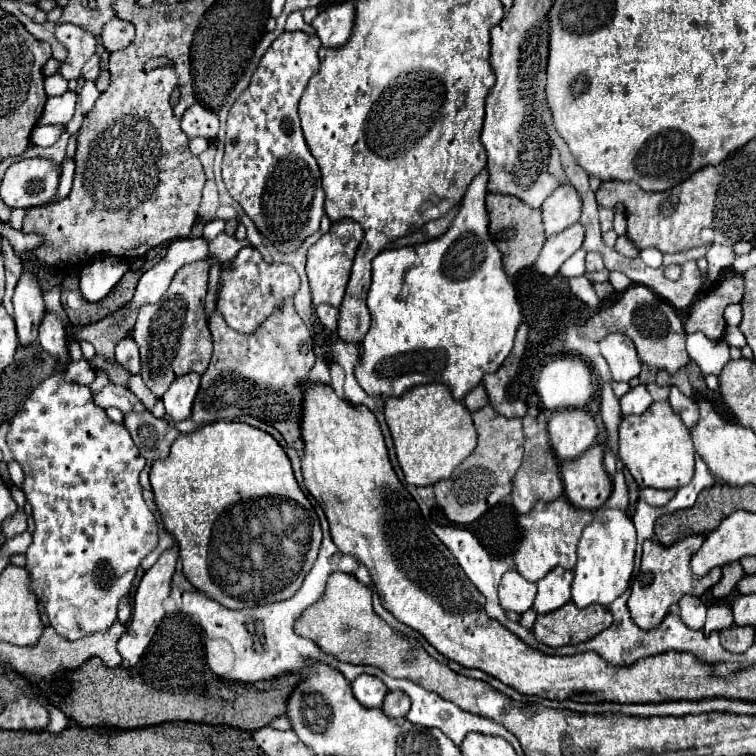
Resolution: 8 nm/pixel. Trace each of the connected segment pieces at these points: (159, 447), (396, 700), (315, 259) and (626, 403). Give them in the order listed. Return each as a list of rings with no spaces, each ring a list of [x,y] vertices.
[[[128,412],[124,414],[122,424],[128,428],[134,444],[138,444],[142,456],[146,458],[146,468],[140,474],[140,484],[144,488],[150,488],[148,472],[152,468],[152,462],[170,454],[170,446],[180,432],[174,428],[174,424],[154,418],[152,412]]]
[[[400,690],[388,692],[386,700],[382,704],[382,710],[390,718],[404,718],[408,714],[408,710],[410,710],[410,698],[404,692],[400,692]]]
[[[346,218],[346,220],[334,222],[330,232],[324,234],[312,248],[308,248],[306,272],[308,272],[308,280],[310,280],[310,288],[312,288],[312,304],[314,306],[320,306],[320,304],[332,304],[336,308],[340,306],[348,278],[350,278],[352,260],[354,260],[354,254],[358,250],[362,236],[364,236],[362,226],[358,222]]]
[[[640,384],[636,388],[630,388],[630,392],[620,398],[620,404],[622,404],[622,414],[624,416],[628,416],[628,414],[642,414],[652,404],[652,396],[646,390],[646,386]]]

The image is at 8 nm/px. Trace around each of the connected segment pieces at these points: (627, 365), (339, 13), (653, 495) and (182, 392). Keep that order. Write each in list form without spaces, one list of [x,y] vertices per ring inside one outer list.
[[[610,334],[600,342],[600,352],[606,358],[612,378],[618,382],[628,382],[640,374],[640,360],[634,342],[622,334]]]
[[[354,4],[330,6],[312,20],[312,26],[324,48],[340,48],[348,42],[354,26]]]
[[[642,488],[642,492],[640,492],[640,496],[652,506],[664,506],[674,494],[676,492],[672,492],[672,490],[656,490],[656,488]]]
[[[184,374],[184,376],[180,376],[178,380],[172,382],[172,386],[164,394],[162,402],[164,402],[166,414],[170,414],[174,422],[190,418],[198,386],[200,386],[198,374]]]

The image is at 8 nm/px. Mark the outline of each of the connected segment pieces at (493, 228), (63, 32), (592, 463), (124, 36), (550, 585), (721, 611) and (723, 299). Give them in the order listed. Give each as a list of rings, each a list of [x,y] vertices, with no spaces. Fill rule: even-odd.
[[[488,194],[486,208],[490,214],[490,236],[498,246],[498,250],[502,252],[506,274],[514,276],[522,268],[532,266],[546,242],[546,234],[542,232],[542,216],[540,216],[542,212],[538,208],[522,204],[522,200],[518,200],[516,196],[504,196],[504,194]]]
[[[62,24],[56,28],[56,38],[68,48],[68,56],[64,62],[60,62],[58,74],[62,74],[66,80],[80,78],[80,70],[86,64],[86,60],[96,52],[96,38],[74,24]]]
[[[590,446],[582,456],[562,464],[562,480],[566,498],[586,510],[598,510],[604,506],[612,492],[612,480],[604,470],[604,448]]]
[[[112,18],[110,22],[106,22],[106,26],[102,28],[102,34],[100,34],[100,40],[102,40],[102,46],[106,52],[116,52],[116,50],[124,50],[132,44],[136,32],[134,32],[134,26],[126,20],[120,20],[120,18]]]
[[[564,568],[550,570],[542,580],[538,580],[534,610],[538,614],[548,614],[564,606],[570,600],[570,584],[572,584],[572,572]]]
[[[710,606],[708,608],[708,618],[704,626],[704,634],[710,634],[712,630],[724,630],[734,624],[732,612],[728,606]]]
[[[732,274],[700,300],[696,300],[690,308],[690,314],[684,322],[686,334],[702,332],[712,340],[720,340],[726,328],[724,322],[724,308],[732,302],[740,302],[744,292],[744,278],[742,274]]]

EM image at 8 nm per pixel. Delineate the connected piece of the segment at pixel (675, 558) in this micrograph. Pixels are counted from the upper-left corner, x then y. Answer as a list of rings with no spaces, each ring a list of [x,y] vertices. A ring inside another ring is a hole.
[[[706,534],[686,536],[684,540],[678,540],[672,546],[664,546],[654,540],[644,542],[642,566],[632,582],[632,594],[628,598],[630,616],[642,630],[658,626],[664,620],[664,616],[668,614],[670,606],[676,604],[684,594],[702,596],[708,588],[712,588],[720,580],[720,576],[722,576],[720,568],[714,568],[714,572],[708,572],[706,576],[694,576],[694,572],[690,572],[690,558],[702,546],[704,540],[706,540]]]

